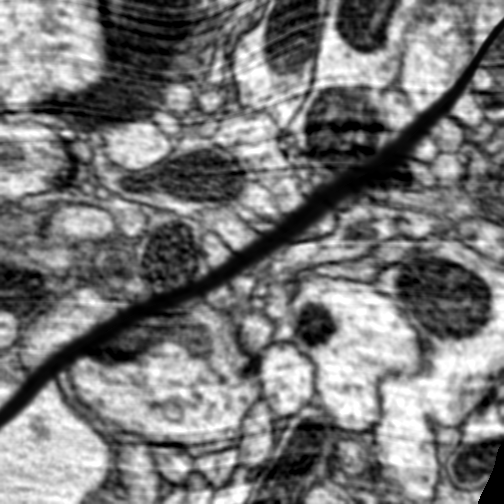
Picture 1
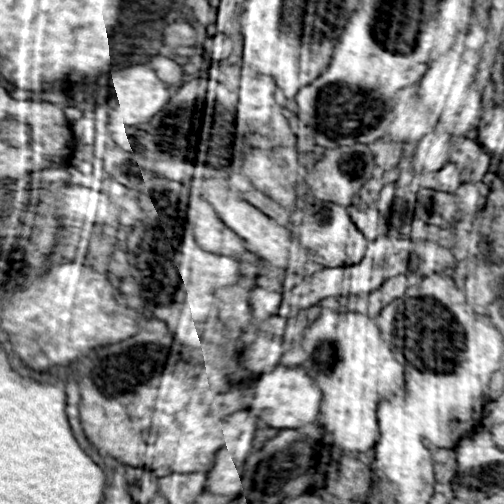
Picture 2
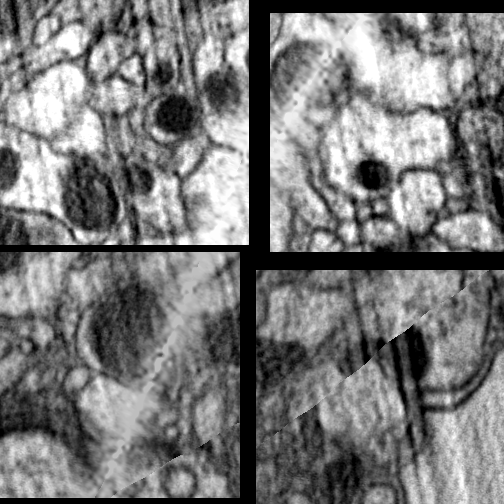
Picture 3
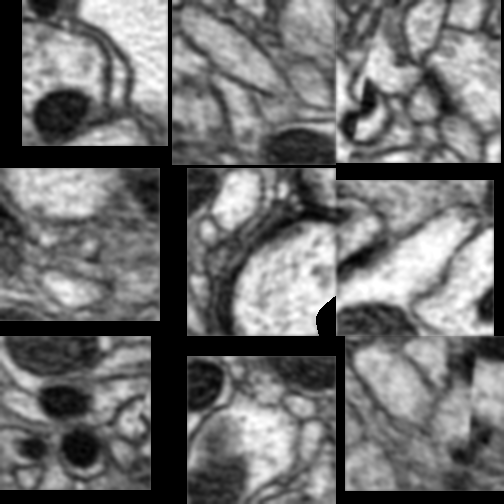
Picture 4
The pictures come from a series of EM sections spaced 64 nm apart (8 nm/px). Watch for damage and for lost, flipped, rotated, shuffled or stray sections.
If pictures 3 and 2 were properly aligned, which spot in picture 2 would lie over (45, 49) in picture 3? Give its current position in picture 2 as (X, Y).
(499, 105)

